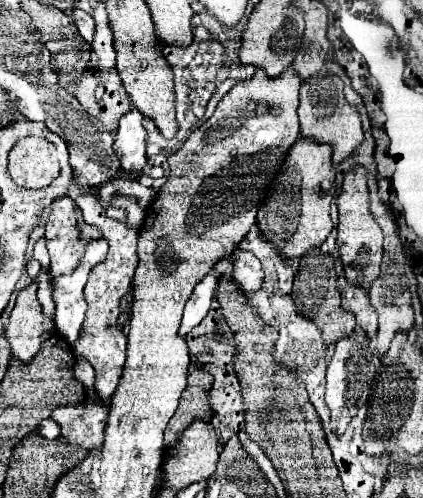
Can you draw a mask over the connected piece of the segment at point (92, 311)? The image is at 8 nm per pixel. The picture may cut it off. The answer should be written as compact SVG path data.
M80 194L76 198L78 208L82 210L82 216L86 220L86 224L98 226L102 236L110 242L110 250L108 256L102 264L98 264L96 268L92 268L90 276L88 276L88 284L84 288L84 298L88 302L88 310L86 310L86 320L82 324L80 336L78 340L72 344L72 350L76 356L86 358L94 370L96 370L96 392L98 396L102 396L102 402L110 402L116 386L122 378L122 370L126 364L126 334L122 330L122 326L118 324L118 318L122 314L120 308L120 300L126 296L126 292L132 288L132 278L138 266L138 228L130 228L124 222L116 222L112 218L108 218L104 214L104 206L98 202L98 198L94 194Z

